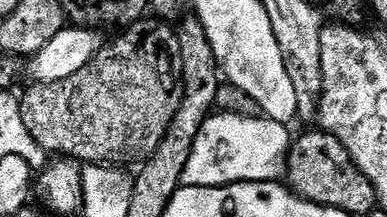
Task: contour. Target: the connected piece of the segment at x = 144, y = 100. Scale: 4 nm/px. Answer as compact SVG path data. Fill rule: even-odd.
M147 21L133 22L128 28L129 31L125 33L121 39L116 39L112 44L110 42L104 45L101 51L97 54L100 59L96 56L89 61L88 71L81 71L80 75L76 73L76 79L67 77L66 80L60 80L57 83L36 83L32 85L28 91L28 96L23 96L23 113L25 123L29 130L32 131L37 142L44 147L46 152L53 153L53 151L61 151L61 156L71 157L73 160L79 161L78 159L84 160L90 165L120 165L116 163L136 163L139 164L141 161L147 160L149 155L155 153L158 149L160 142L166 137L166 133L170 129L170 125L174 121L174 117L178 113L180 108L180 99L182 96L181 88L178 86L178 56L180 53L180 45L178 42L178 35L175 30L172 31L167 22L164 21L153 21L154 23L146 23Z

